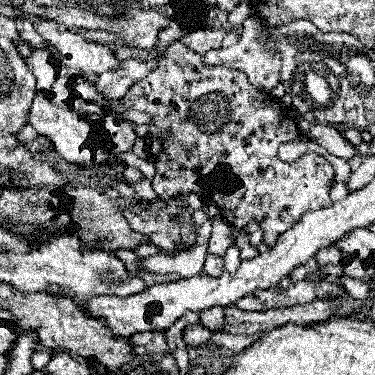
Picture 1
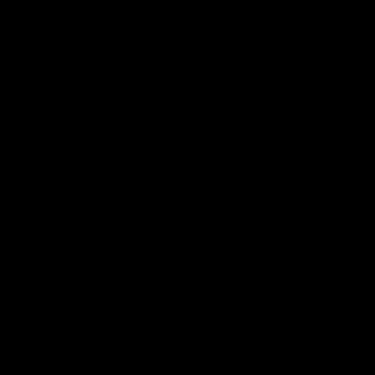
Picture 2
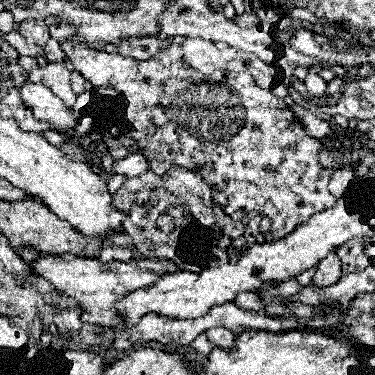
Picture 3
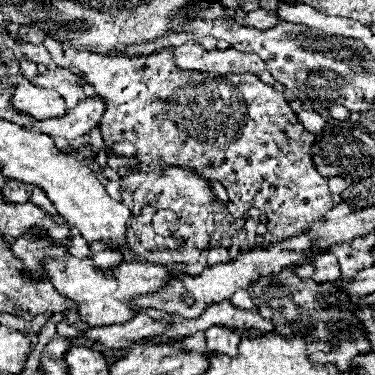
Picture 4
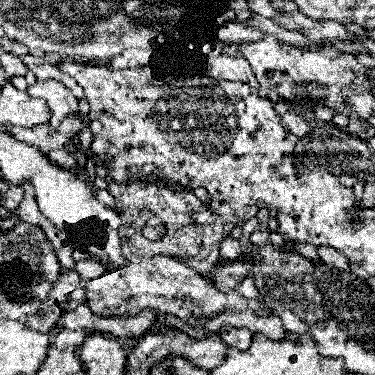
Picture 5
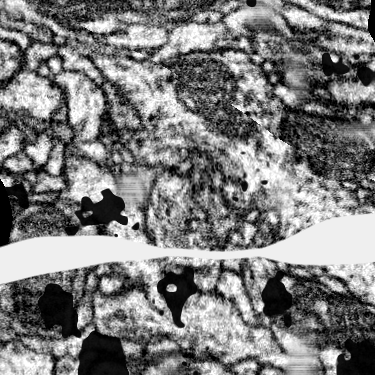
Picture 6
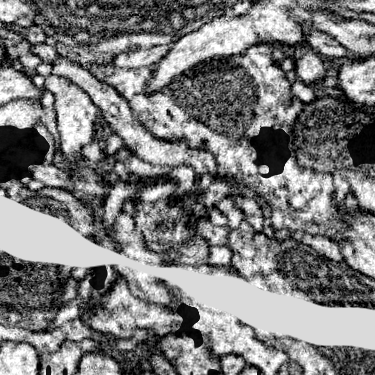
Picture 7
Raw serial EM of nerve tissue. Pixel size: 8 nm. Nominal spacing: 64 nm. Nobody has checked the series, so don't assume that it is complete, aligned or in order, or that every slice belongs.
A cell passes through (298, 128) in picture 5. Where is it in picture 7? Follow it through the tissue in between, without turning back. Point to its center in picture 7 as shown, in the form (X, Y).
(303, 91)

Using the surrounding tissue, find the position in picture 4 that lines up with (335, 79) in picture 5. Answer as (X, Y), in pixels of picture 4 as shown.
(346, 72)

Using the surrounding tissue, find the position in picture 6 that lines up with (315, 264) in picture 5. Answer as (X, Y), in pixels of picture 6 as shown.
(319, 292)

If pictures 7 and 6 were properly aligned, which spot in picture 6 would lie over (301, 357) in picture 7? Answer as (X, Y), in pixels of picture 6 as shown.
(320, 353)

